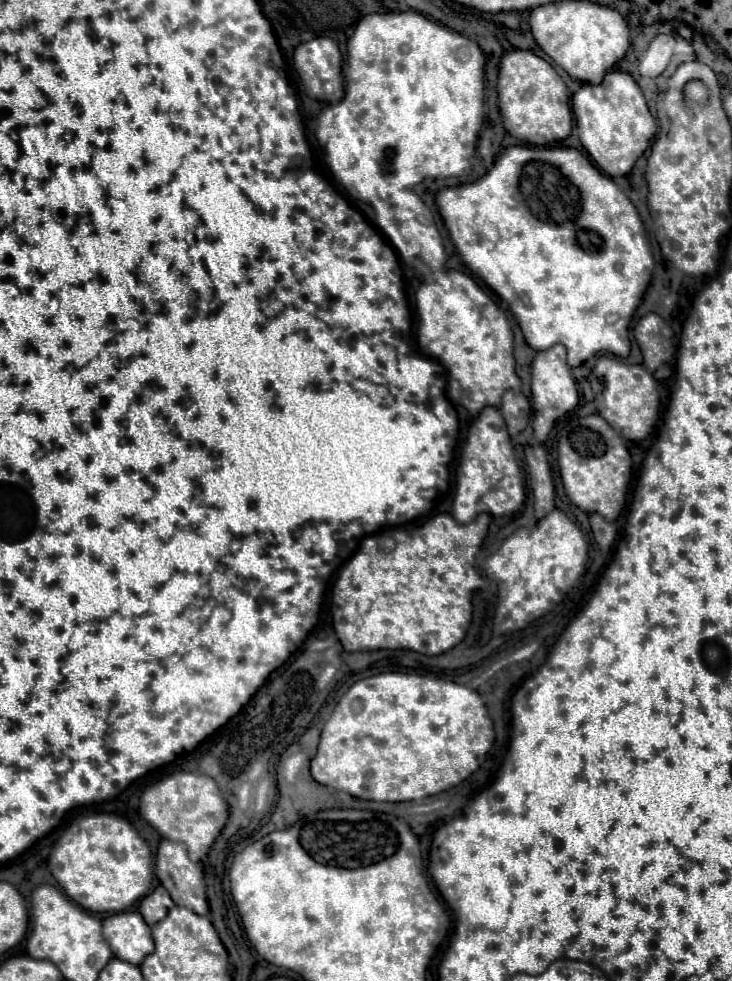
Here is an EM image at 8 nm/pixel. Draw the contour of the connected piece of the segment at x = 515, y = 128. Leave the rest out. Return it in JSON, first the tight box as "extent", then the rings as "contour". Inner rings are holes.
{"extent":[499,49,573,145],"contour":[[[513,49],[503,55],[499,67],[499,113],[509,135],[529,145],[551,145],[571,135],[573,113],[569,93],[559,73],[531,51]]]}

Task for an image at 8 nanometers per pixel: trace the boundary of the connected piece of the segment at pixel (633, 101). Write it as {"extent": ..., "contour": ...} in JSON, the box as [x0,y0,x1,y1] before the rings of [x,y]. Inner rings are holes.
{"extent":[573,71,657,177],"contour":[[[609,71],[599,85],[583,85],[573,95],[573,113],[581,145],[609,177],[627,175],[657,133],[655,119],[639,85],[623,71]]]}

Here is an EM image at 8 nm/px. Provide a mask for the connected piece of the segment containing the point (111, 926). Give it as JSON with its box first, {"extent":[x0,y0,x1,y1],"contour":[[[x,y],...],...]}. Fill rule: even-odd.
{"extent":[103,911,155,965],"contour":[[[123,911],[103,921],[103,937],[111,945],[117,959],[139,965],[151,951],[155,951],[151,929],[137,911]]]}

